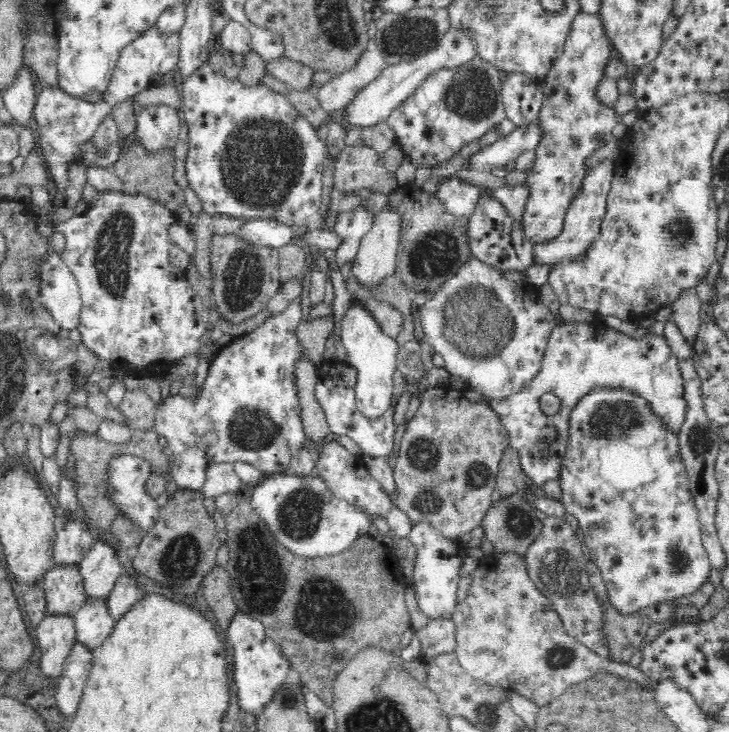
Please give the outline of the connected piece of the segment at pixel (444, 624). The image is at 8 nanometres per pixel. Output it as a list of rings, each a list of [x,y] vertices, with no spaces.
[[[451,619],[431,620],[415,635],[420,640],[422,650],[419,660],[425,664],[441,654],[452,653],[457,644],[455,626]]]

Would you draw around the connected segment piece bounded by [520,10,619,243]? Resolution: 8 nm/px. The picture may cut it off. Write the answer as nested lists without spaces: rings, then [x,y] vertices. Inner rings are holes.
[[[581,10],[572,22],[564,52],[552,65],[548,75],[541,79],[544,98],[537,124],[544,134],[534,151],[536,162],[526,172],[525,183],[530,194],[520,222],[532,243],[546,242],[560,234],[572,196],[580,190],[582,178],[586,176],[586,159],[614,137],[612,130],[619,123],[618,119],[608,105],[595,98],[596,88],[605,77],[604,70],[612,55],[610,49],[598,15],[586,14]],[[598,134],[603,135],[603,140],[596,138]]]

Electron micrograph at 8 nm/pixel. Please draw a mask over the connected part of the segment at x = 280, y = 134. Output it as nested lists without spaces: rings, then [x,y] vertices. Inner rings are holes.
[[[208,61],[198,69],[194,76],[190,76],[188,80],[181,82],[179,85],[182,95],[180,111],[184,116],[184,122],[188,124],[188,138],[189,147],[188,156],[184,161],[186,170],[186,179],[188,179],[188,186],[196,192],[196,196],[202,202],[202,211],[206,214],[226,214],[230,218],[245,218],[245,219],[274,219],[275,221],[282,222],[293,229],[303,228],[306,225],[306,219],[312,216],[315,212],[319,212],[321,206],[321,193],[322,193],[322,179],[323,179],[323,166],[326,156],[326,148],[324,142],[318,136],[318,131],[310,123],[308,119],[299,115],[296,110],[295,102],[286,96],[282,96],[265,85],[252,86],[249,88],[241,84],[238,79],[232,80],[224,78],[220,73],[214,72]]]

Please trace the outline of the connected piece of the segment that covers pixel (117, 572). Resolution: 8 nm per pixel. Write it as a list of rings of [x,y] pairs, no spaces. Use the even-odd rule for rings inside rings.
[[[95,541],[78,568],[84,595],[90,601],[106,600],[117,578],[122,575],[117,550],[106,541]]]

